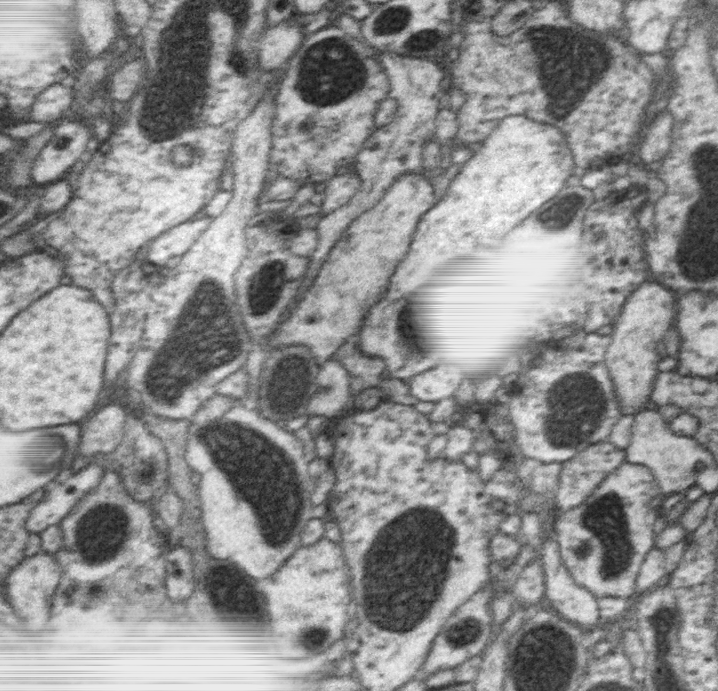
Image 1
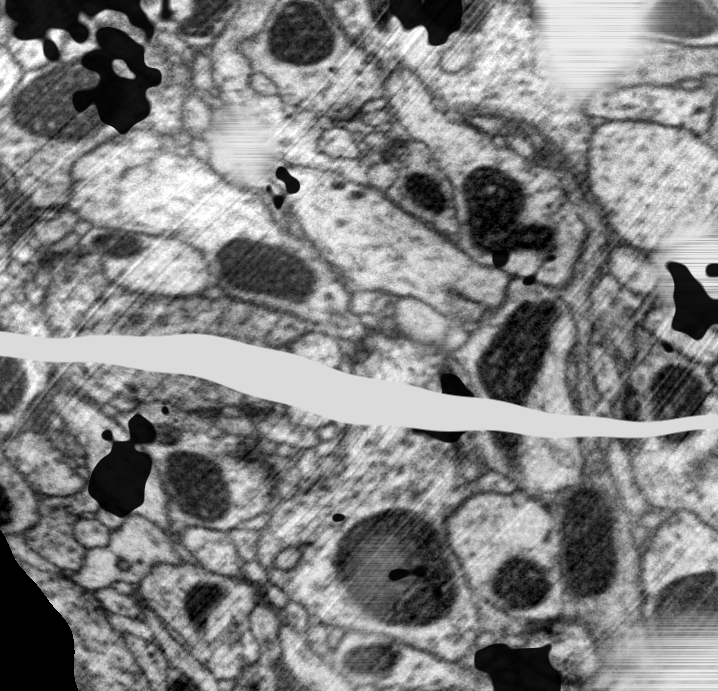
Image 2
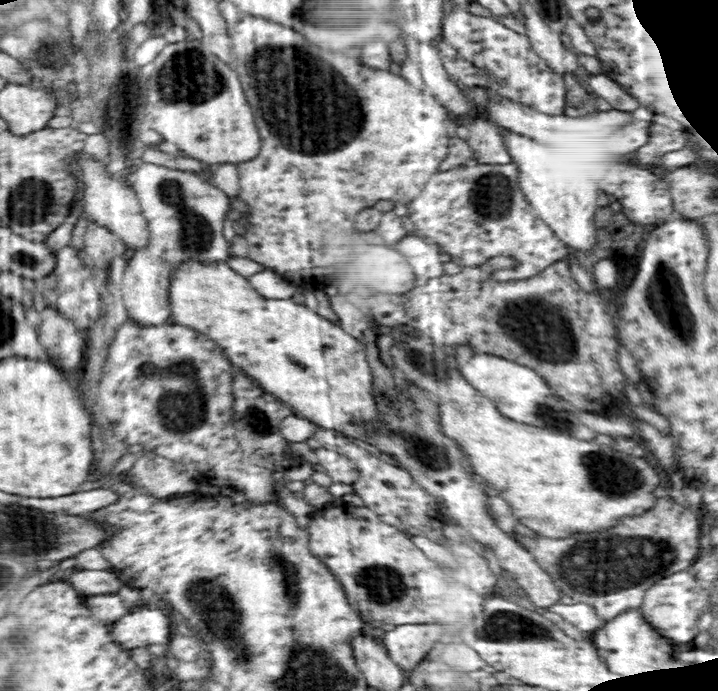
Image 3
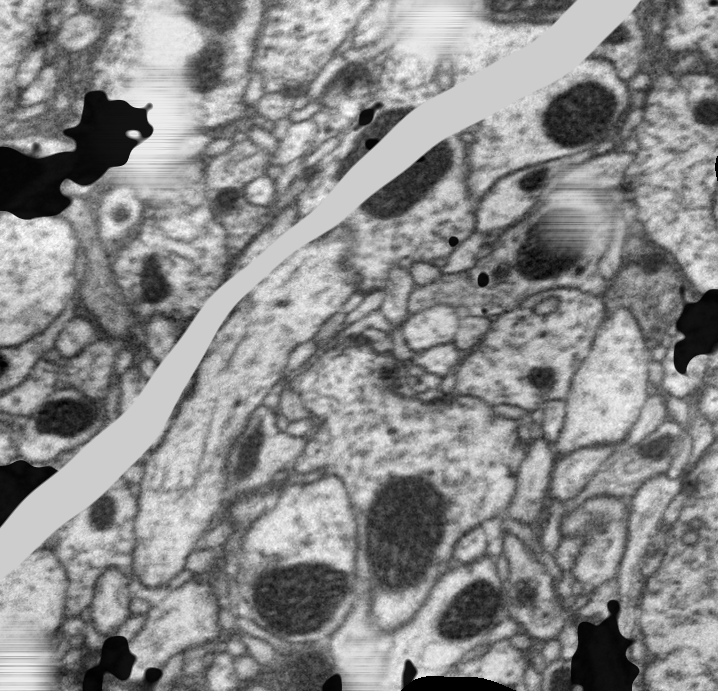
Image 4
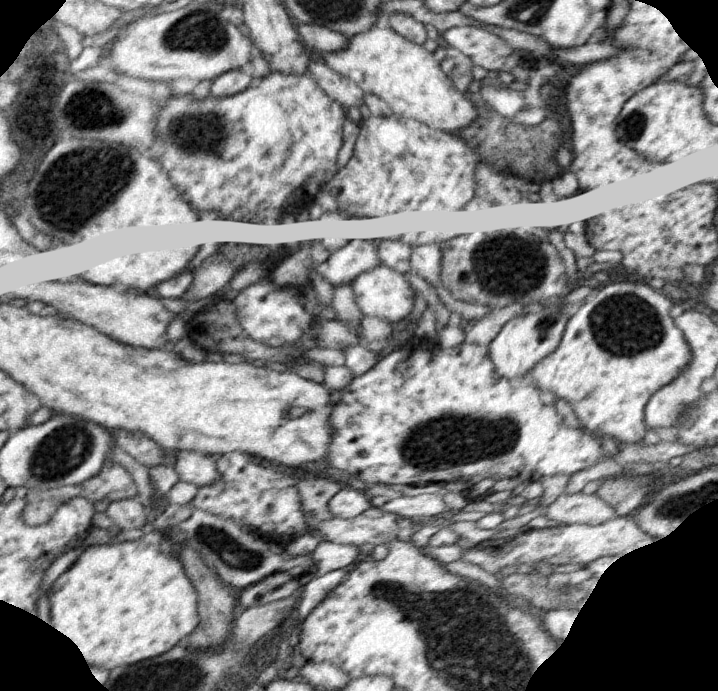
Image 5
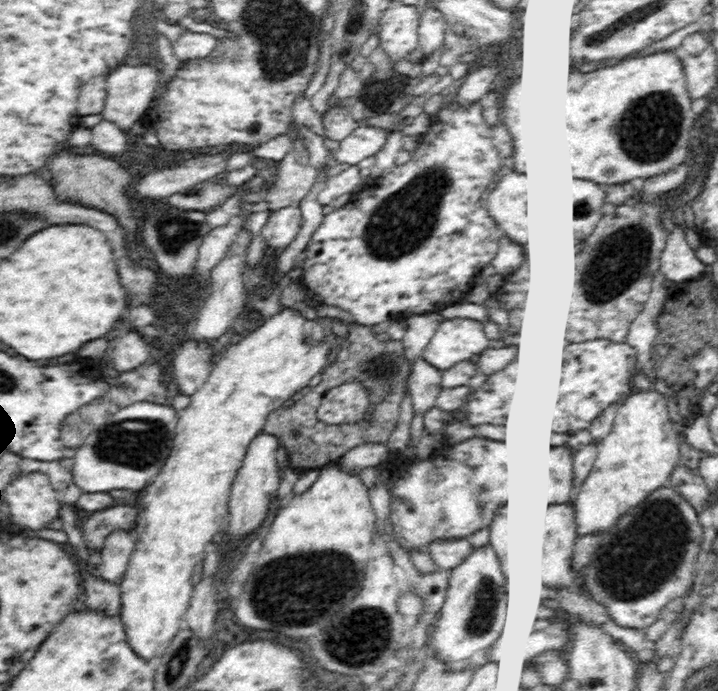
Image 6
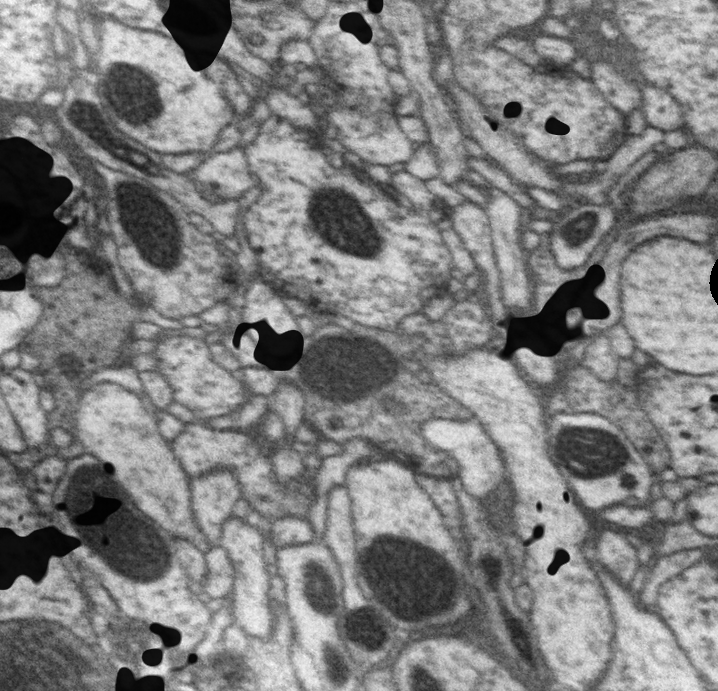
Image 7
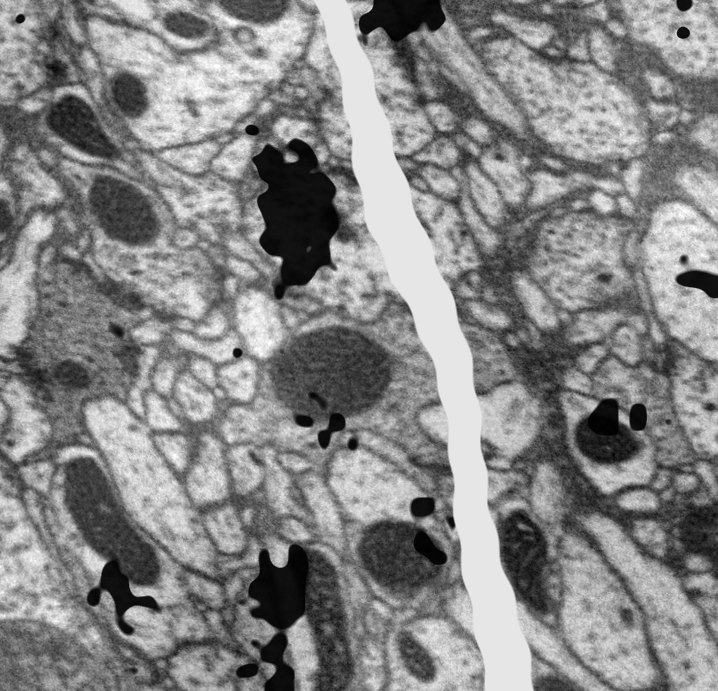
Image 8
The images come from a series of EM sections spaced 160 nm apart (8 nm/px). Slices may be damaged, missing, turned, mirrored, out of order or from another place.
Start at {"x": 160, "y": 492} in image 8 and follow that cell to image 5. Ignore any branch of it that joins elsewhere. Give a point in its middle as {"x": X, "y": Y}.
{"x": 404, "y": 77}

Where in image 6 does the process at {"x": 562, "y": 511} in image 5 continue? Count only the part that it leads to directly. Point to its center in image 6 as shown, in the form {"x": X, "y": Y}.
{"x": 431, "y": 25}

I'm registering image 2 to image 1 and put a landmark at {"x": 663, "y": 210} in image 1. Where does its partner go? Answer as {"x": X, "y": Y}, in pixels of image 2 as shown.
{"x": 9, "y": 292}

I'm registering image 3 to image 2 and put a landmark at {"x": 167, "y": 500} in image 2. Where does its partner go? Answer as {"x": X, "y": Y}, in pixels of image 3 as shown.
{"x": 532, "y": 177}

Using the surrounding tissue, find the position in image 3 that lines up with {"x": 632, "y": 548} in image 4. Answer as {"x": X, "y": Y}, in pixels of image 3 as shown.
{"x": 528, "y": 22}

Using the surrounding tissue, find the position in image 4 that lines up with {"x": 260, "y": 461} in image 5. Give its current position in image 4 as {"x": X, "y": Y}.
{"x": 212, "y": 276}

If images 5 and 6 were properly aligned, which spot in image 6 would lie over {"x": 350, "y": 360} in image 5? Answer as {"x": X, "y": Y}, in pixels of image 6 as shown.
{"x": 389, "y": 333}

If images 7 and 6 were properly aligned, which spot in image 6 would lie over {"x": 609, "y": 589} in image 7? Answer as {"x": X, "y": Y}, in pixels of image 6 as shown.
{"x": 116, "y": 571}

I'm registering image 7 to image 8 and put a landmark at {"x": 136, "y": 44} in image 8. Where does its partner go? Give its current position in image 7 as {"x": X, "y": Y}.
{"x": 143, "y": 34}

